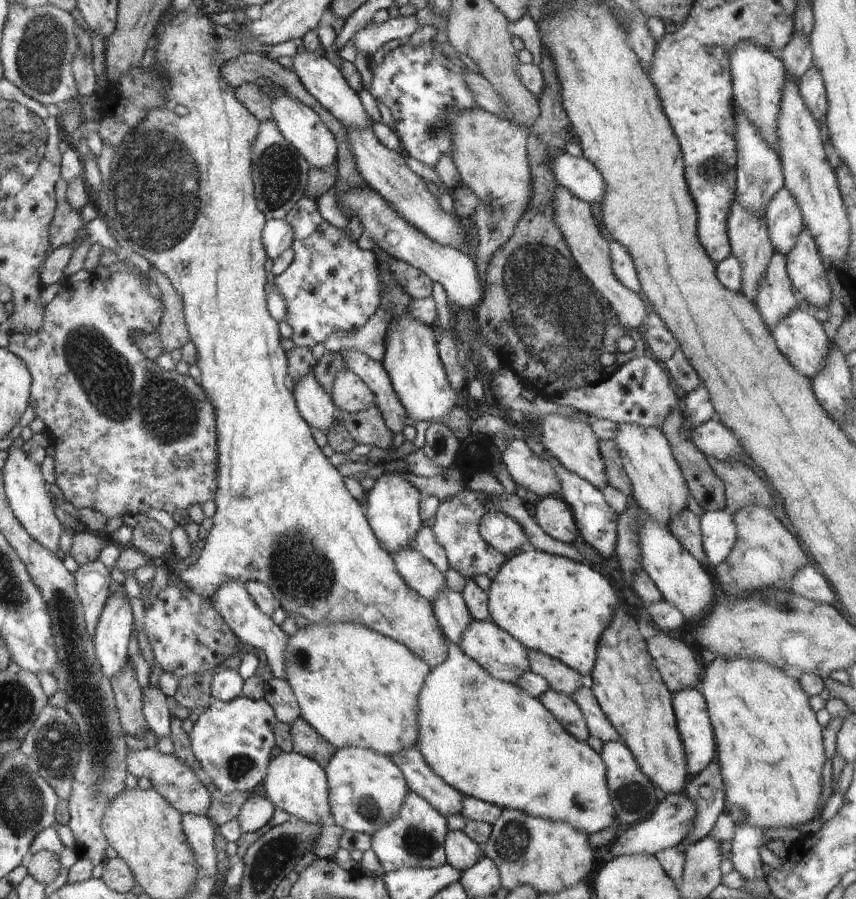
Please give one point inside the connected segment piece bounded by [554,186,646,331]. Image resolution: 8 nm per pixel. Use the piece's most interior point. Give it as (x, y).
(590, 250)

